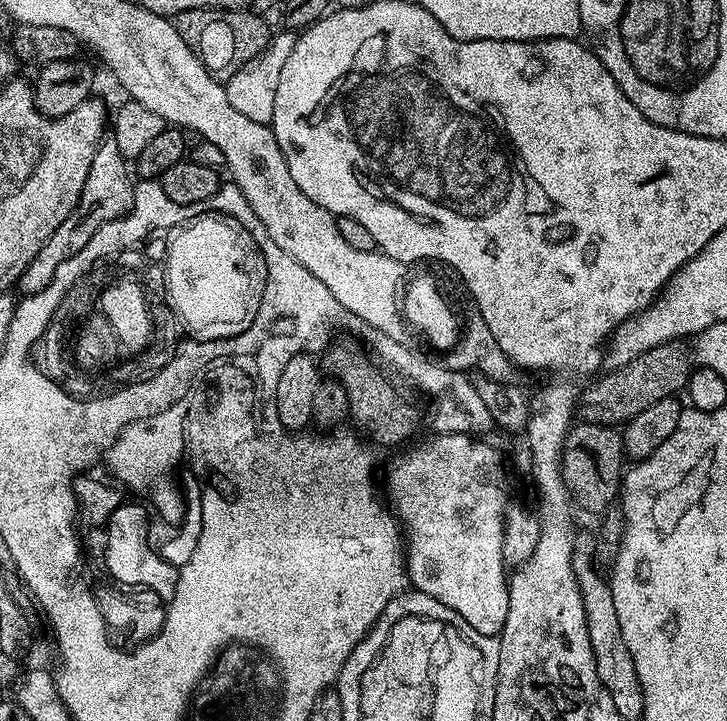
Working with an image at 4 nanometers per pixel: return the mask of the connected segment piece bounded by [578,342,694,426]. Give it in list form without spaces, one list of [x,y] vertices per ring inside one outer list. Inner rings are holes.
[[[680,342],[654,346],[646,354],[638,354],[634,362],[621,368],[611,369],[608,376],[601,375],[601,380],[593,379],[588,389],[578,400],[578,416],[585,424],[610,424],[623,426],[633,420],[646,406],[662,402],[662,398],[683,393],[688,386],[688,379],[694,371],[694,360]],[[689,356],[689,357],[688,357]],[[604,376],[604,377],[603,377]],[[596,380],[596,381],[595,381]]]

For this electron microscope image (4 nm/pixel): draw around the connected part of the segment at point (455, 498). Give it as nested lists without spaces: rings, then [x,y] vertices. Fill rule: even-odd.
[[[442,432],[439,434],[432,434],[429,440],[424,440],[421,444],[416,444],[413,446],[409,452],[400,452],[392,461],[388,464],[388,469],[384,472],[384,484],[382,480],[382,488],[388,491],[388,496],[386,495],[387,503],[390,505],[391,511],[394,513],[397,520],[400,521],[402,525],[403,535],[406,537],[406,559],[408,562],[408,579],[410,581],[411,587],[415,591],[421,592],[422,594],[430,594],[430,598],[438,598],[438,602],[443,602],[445,606],[450,606],[450,610],[458,610],[458,614],[462,614],[462,618],[468,623],[470,629],[478,634],[486,634],[487,636],[499,637],[502,626],[504,625],[504,609],[506,607],[506,601],[508,598],[508,581],[506,579],[506,565],[503,560],[503,520],[504,512],[507,510],[510,497],[508,497],[508,476],[504,473],[504,460],[500,457],[500,452],[492,444],[487,444],[487,439],[477,438],[475,436],[467,436],[466,434],[450,434],[449,432]]]

